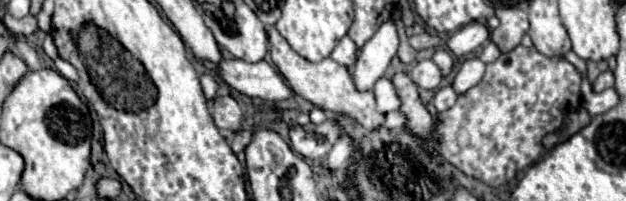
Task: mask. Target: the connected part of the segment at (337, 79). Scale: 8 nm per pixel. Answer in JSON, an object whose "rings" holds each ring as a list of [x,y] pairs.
{"rings":[[[274,27],[268,29],[268,39],[270,39],[270,55],[272,55],[274,65],[284,75],[284,79],[288,81],[288,85],[294,89],[296,95],[304,97],[306,101],[310,101],[312,105],[316,105],[320,109],[326,109],[326,111],[332,111],[336,115],[346,115],[346,117],[354,119],[366,131],[376,131],[384,125],[384,115],[378,115],[378,111],[374,107],[374,93],[372,91],[358,91],[354,87],[352,75],[348,73],[346,67],[332,61],[330,57],[322,59],[318,63],[306,61],[288,45],[288,41]]]}

